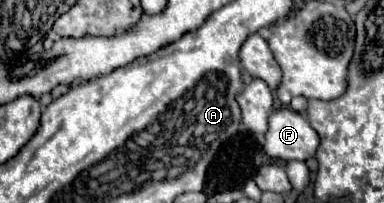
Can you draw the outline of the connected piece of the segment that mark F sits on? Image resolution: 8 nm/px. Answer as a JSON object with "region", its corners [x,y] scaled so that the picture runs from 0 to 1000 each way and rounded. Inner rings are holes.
{"region":[[[734,527],[698,576],[688,744],[714,783],[797,793],[828,734],[828,655],[771,547]]]}

